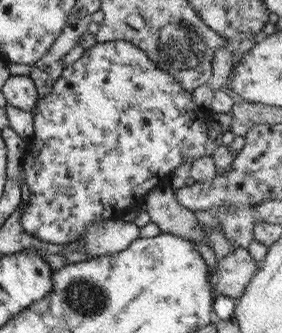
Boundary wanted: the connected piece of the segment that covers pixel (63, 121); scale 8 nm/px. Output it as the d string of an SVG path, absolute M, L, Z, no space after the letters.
M120 39L97 43L85 50L84 55L78 61L62 70L52 89L43 98L37 100L32 111L34 132L27 142L22 167L30 191L30 200L27 209L22 213L21 226L28 235L33 235L36 239L48 241L48 243L72 246L74 241L77 241L91 225L120 216L128 209L141 206L146 195L148 195L148 191L152 191L155 187L165 187L170 184L173 169L186 162L192 163L205 155L212 155L222 142L220 139L211 140L209 136L211 121L200 119L198 113L202 113L202 107L194 103L193 92L187 92L185 86L178 83L167 71L160 69L152 59L148 59L148 55L145 55L138 46Z

